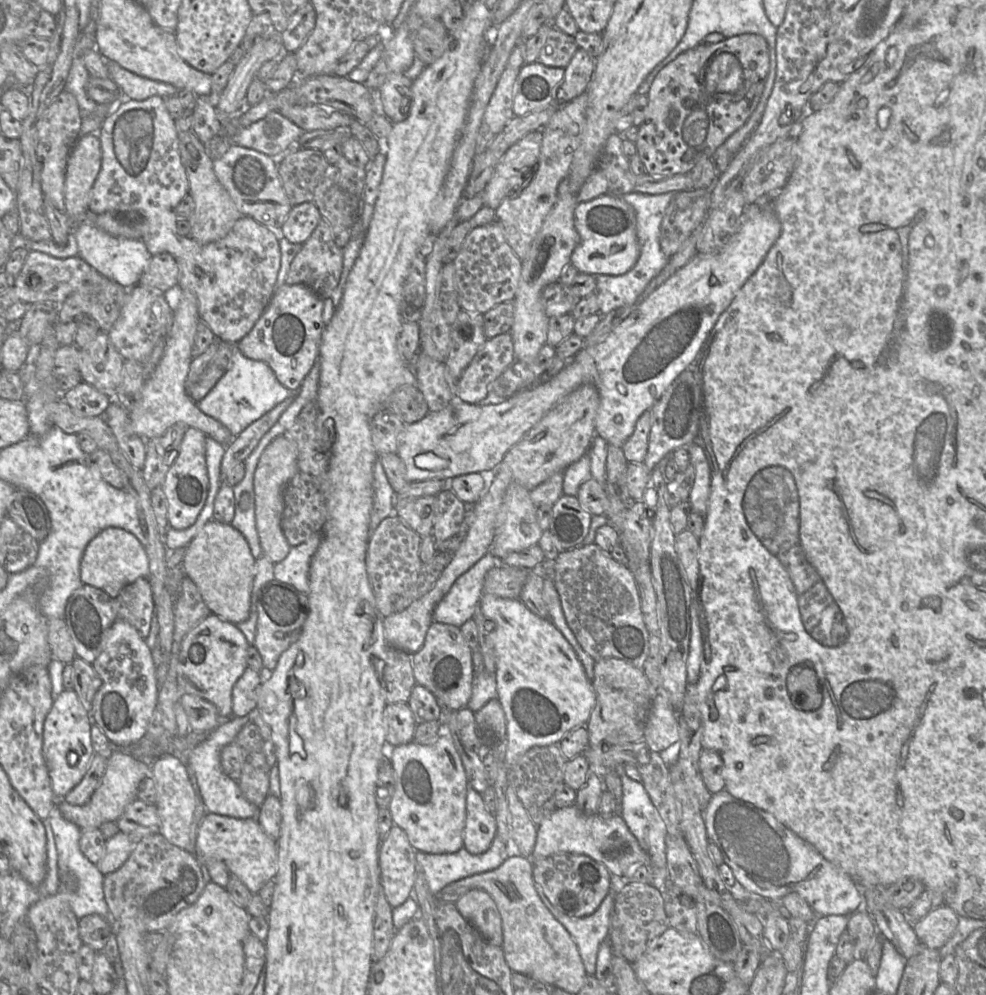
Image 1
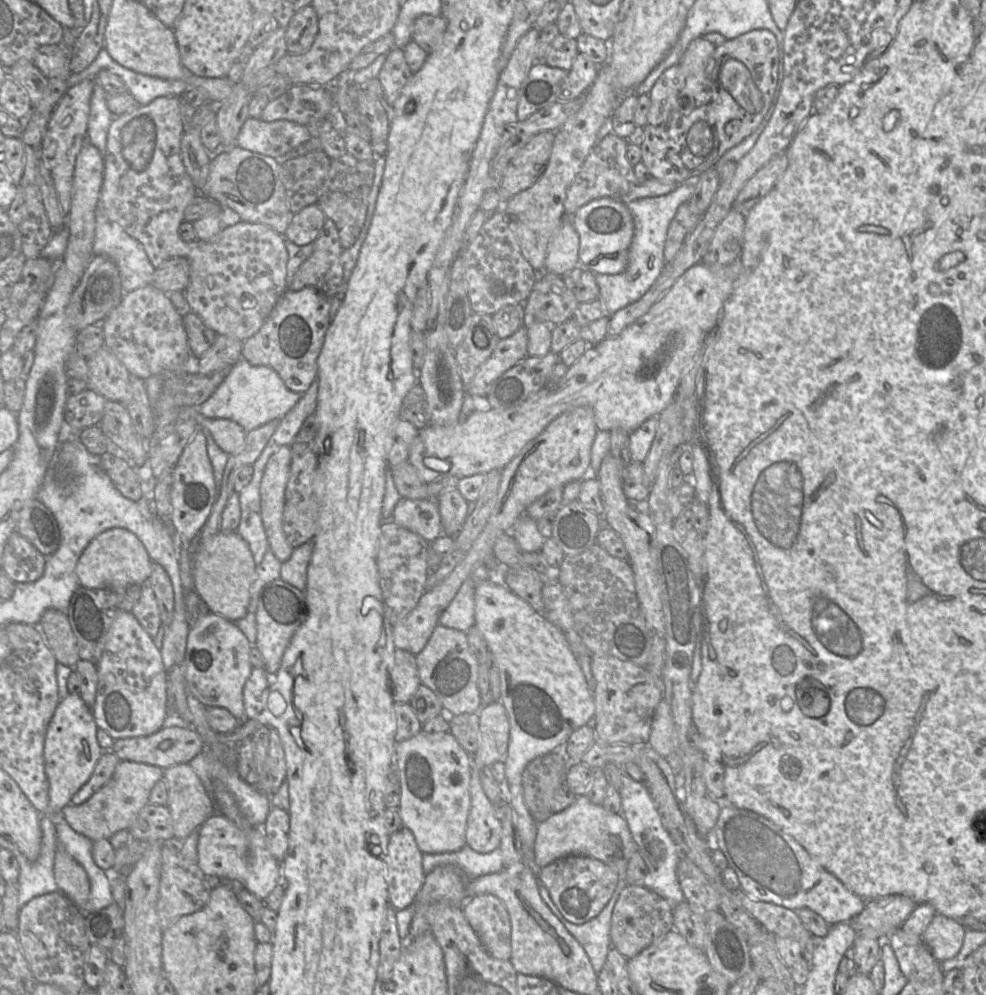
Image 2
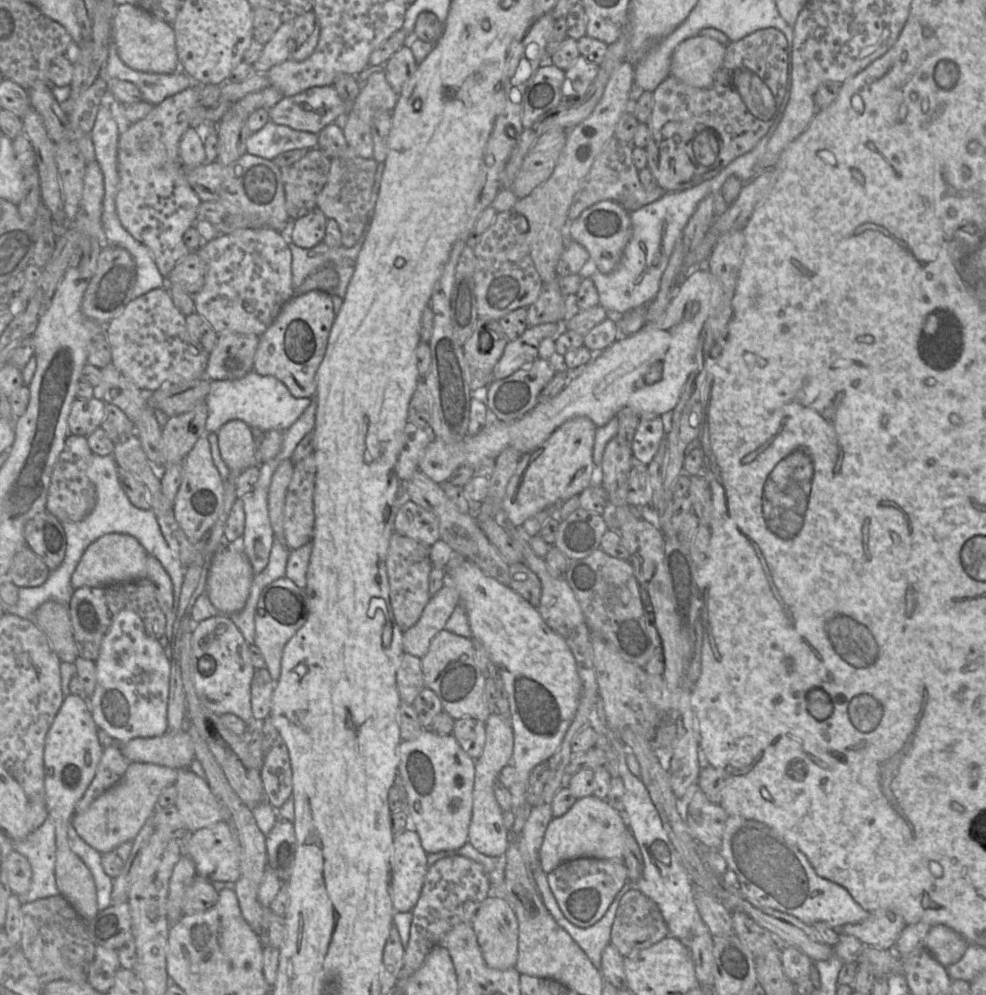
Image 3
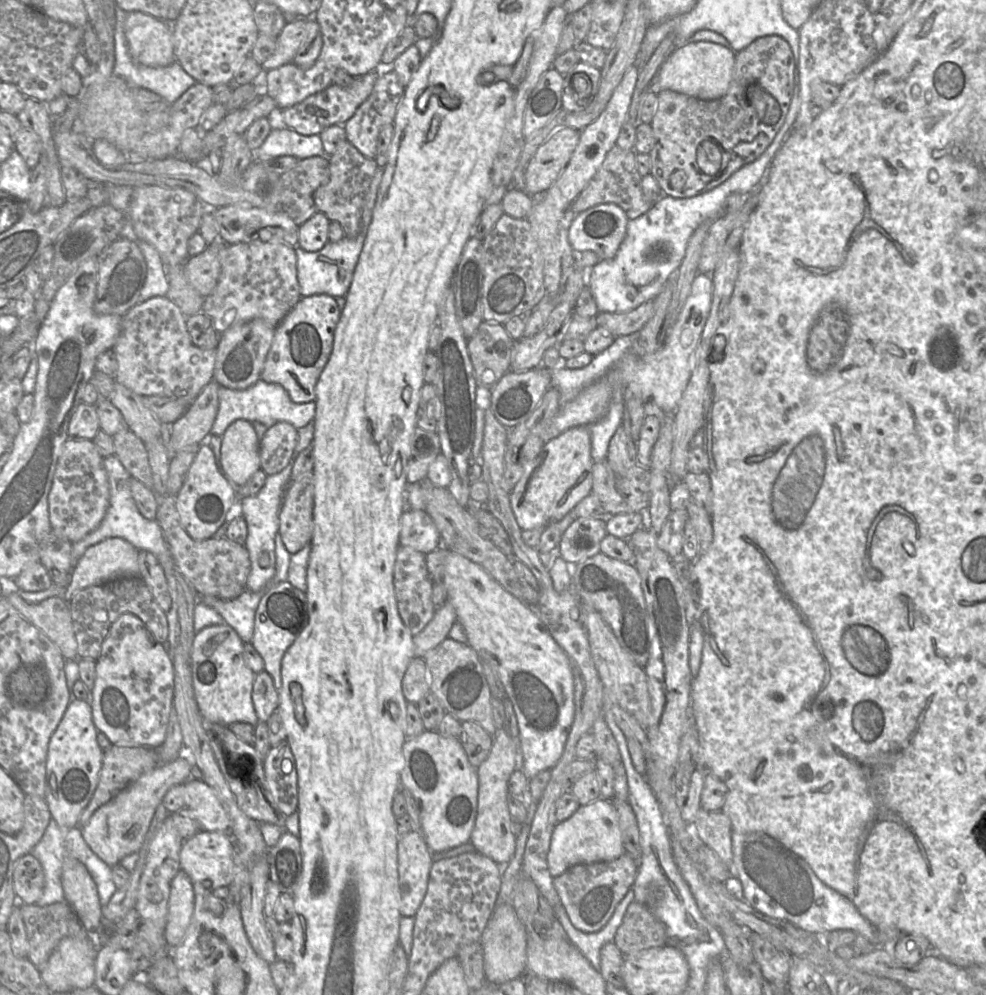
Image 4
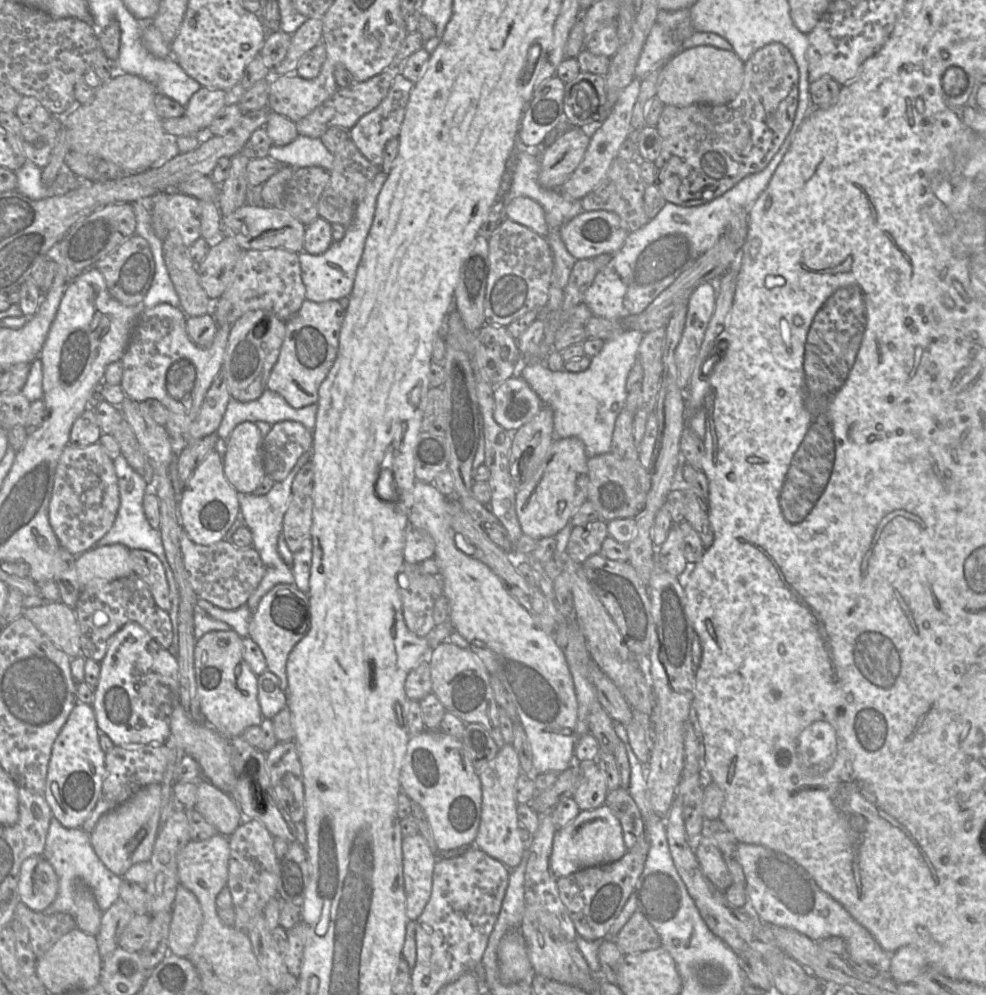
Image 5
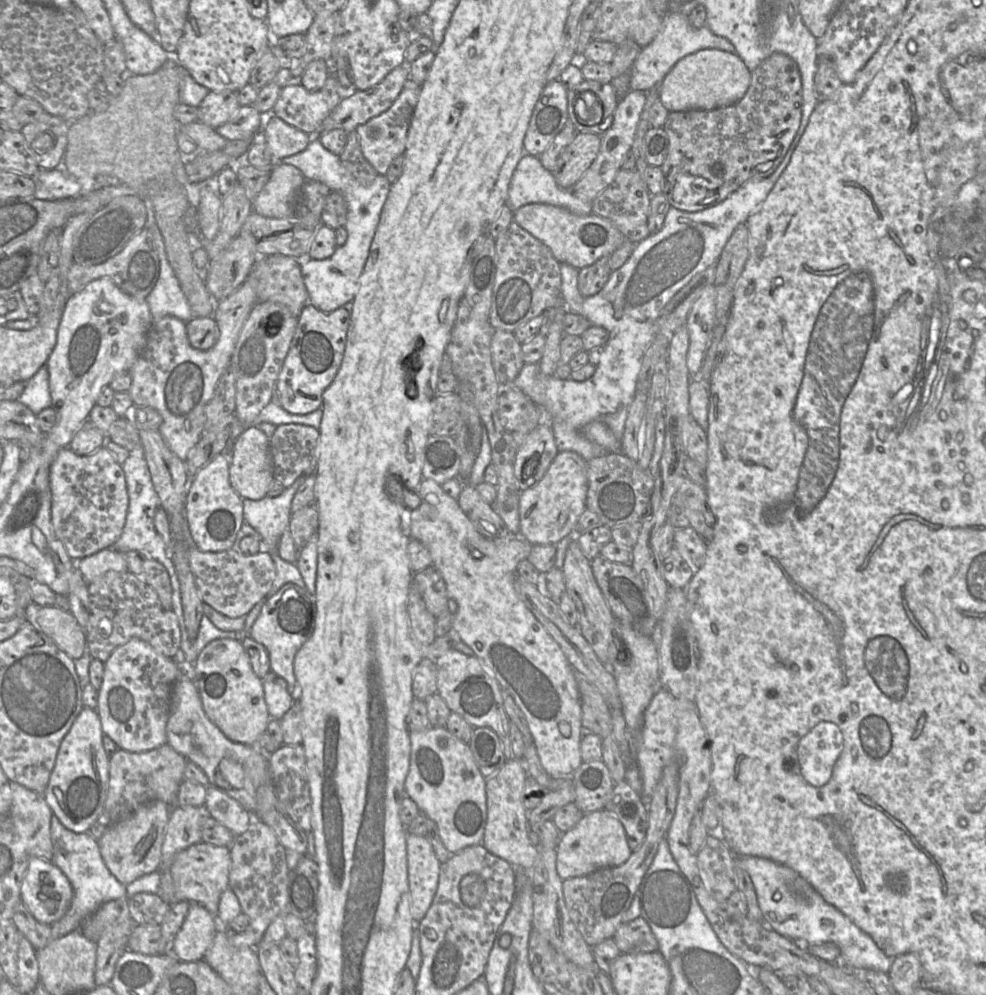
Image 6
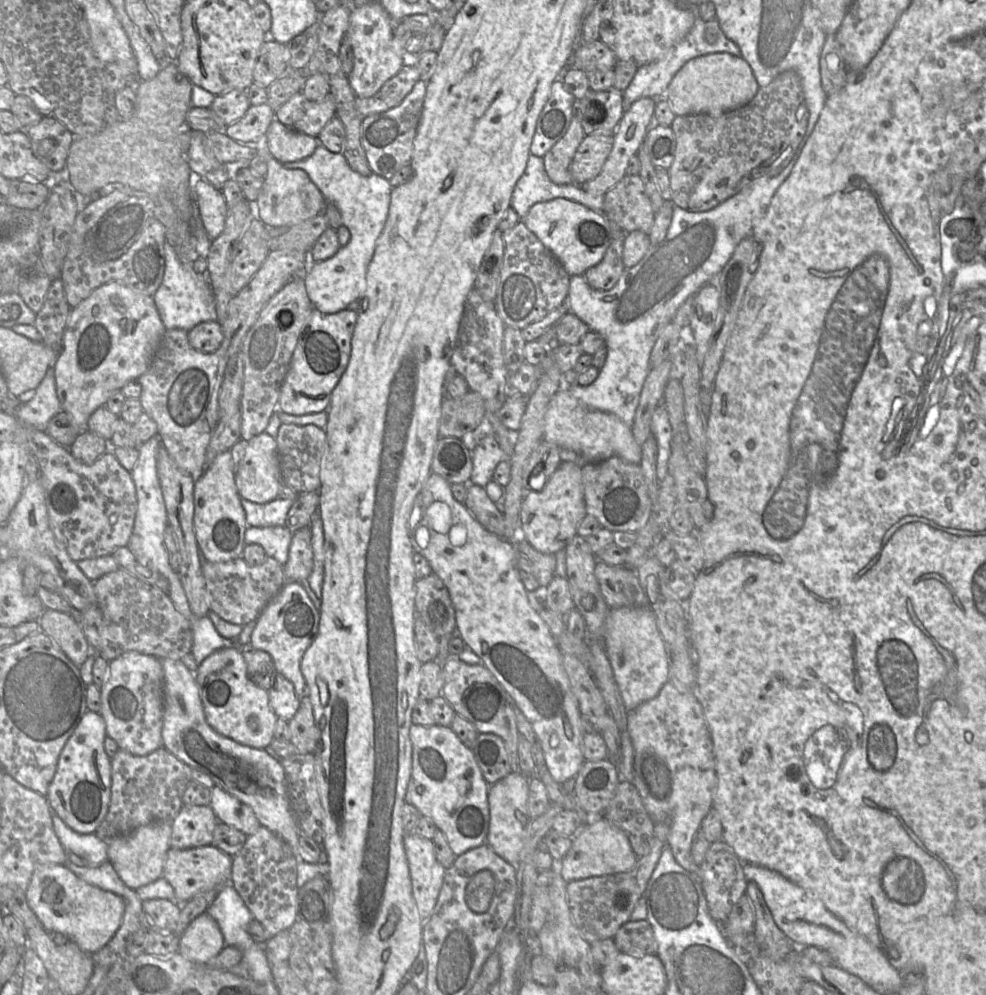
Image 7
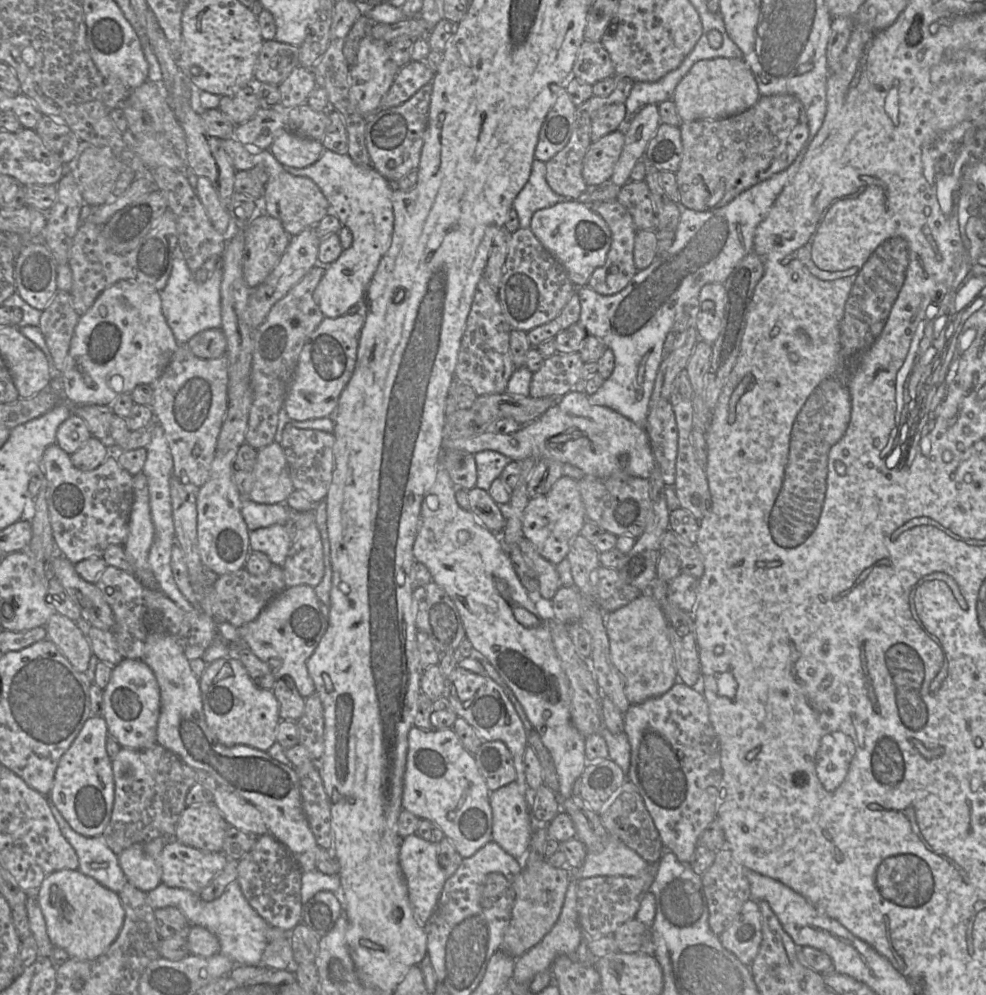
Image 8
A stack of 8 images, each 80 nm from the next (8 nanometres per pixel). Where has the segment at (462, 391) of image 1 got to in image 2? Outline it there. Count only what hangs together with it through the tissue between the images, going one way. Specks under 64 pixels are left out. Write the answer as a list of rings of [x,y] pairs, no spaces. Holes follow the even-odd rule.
[[[525,326],[499,340],[491,356],[478,368],[471,383],[465,387],[467,395],[487,396],[491,385],[508,369],[528,357],[528,333]]]

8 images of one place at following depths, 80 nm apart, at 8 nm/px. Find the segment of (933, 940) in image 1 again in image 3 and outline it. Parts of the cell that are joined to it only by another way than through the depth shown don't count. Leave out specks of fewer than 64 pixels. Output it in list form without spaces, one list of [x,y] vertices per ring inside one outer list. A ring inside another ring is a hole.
[[[943,924],[931,926],[925,940],[927,950],[944,967],[958,962],[967,945],[962,935]]]

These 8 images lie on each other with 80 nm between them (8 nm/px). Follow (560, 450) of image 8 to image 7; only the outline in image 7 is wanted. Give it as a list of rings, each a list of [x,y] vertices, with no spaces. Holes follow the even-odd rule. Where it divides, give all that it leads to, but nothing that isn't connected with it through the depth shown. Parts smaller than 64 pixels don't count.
[[[560,389],[547,408],[543,440],[580,454],[586,462],[601,462],[617,456],[639,465],[642,457],[642,446],[635,440],[631,427],[613,414],[586,407],[568,389]]]

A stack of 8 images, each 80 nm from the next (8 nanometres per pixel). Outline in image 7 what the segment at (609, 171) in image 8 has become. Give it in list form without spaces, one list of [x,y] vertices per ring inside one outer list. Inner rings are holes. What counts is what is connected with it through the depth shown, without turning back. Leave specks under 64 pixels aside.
[[[586,135],[584,137],[569,168],[576,185],[582,185],[599,175],[612,150],[613,142],[613,136]]]

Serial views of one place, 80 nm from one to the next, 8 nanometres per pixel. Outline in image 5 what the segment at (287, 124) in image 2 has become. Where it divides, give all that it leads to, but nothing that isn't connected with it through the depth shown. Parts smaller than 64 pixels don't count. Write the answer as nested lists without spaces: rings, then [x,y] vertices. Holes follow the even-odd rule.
[[[298,135],[291,143],[284,146],[272,144],[267,157],[281,165],[290,165],[294,169],[319,166],[329,172],[334,161],[334,155],[328,151],[319,137],[303,135]]]

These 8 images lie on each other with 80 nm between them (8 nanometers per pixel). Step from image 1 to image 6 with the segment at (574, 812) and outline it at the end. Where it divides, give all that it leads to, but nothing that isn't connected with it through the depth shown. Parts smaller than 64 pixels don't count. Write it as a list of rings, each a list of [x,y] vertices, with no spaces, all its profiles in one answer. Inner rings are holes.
[[[605,808],[583,814],[570,830],[561,833],[556,845],[556,869],[562,880],[623,864],[631,855],[626,834],[619,820]]]

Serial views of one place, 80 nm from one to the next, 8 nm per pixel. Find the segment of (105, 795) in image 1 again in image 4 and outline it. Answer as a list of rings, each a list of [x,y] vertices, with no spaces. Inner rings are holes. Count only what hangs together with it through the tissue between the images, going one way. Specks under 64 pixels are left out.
[[[188,756],[161,763],[143,774],[136,781],[120,791],[109,802],[99,807],[84,827],[82,836],[90,849],[111,868],[121,860],[142,848],[155,811],[167,791],[192,777],[192,764]]]

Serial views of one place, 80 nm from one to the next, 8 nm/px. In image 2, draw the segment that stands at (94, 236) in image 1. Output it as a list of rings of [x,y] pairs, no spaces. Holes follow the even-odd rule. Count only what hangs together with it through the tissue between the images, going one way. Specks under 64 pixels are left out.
[[[97,210],[95,221],[93,253],[116,263],[124,293],[151,285],[155,268],[142,244],[101,210]]]

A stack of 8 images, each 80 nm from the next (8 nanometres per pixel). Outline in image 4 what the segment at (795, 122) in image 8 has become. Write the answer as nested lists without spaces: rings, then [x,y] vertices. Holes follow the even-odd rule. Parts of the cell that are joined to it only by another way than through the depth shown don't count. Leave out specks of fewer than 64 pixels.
[[[766,35],[756,38],[746,48],[735,53],[733,78],[728,91],[723,97],[715,100],[700,100],[672,90],[657,90],[657,110],[650,123],[655,136],[655,144],[648,155],[651,159],[650,173],[656,179],[663,195],[671,196],[673,198],[690,198],[708,192],[725,182],[744,165],[758,159],[770,146],[783,126],[792,102],[795,85],[799,85],[799,72],[789,44],[785,39],[778,35]]]

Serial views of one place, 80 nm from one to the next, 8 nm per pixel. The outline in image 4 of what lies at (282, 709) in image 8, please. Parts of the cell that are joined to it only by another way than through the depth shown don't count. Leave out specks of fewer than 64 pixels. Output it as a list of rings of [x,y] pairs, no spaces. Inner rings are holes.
[[[266,670],[255,674],[252,702],[260,722],[266,722],[279,707],[279,691],[275,689],[274,681]]]

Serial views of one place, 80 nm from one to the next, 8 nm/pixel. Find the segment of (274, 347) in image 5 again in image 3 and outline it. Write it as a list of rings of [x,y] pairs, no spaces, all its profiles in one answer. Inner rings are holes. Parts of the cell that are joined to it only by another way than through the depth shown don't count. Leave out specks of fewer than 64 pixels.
[[[218,334],[217,344],[208,355],[205,376],[211,381],[236,380],[253,370],[259,336],[253,334]]]

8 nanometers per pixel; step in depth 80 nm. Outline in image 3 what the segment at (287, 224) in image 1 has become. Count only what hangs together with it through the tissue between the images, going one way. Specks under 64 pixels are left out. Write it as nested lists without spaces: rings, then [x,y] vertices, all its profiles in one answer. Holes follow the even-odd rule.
[[[316,206],[306,215],[291,222],[286,233],[290,242],[301,248],[311,248],[323,241],[328,218]]]

